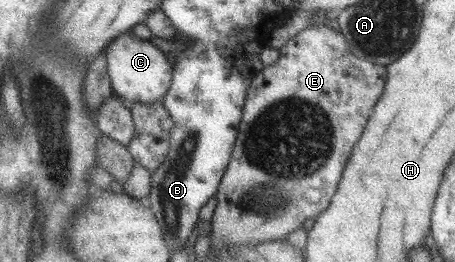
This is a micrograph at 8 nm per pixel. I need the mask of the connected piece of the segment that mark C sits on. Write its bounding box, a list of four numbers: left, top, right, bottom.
[108,31,173,103]

